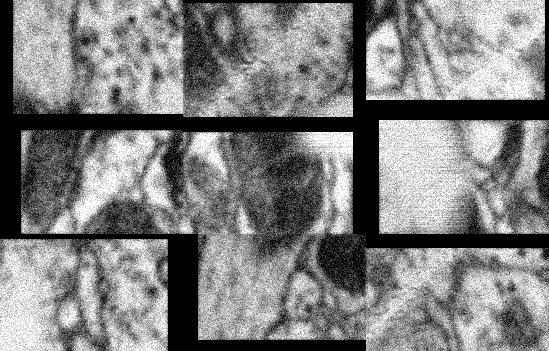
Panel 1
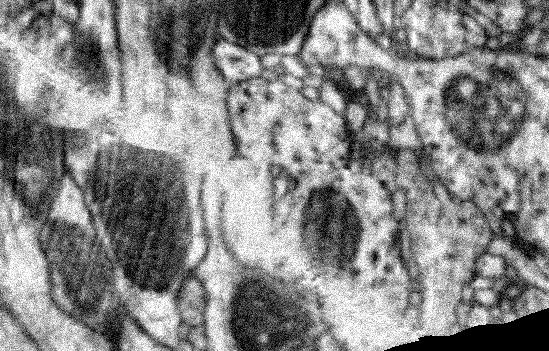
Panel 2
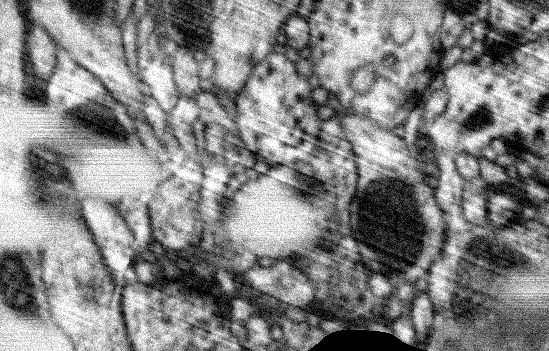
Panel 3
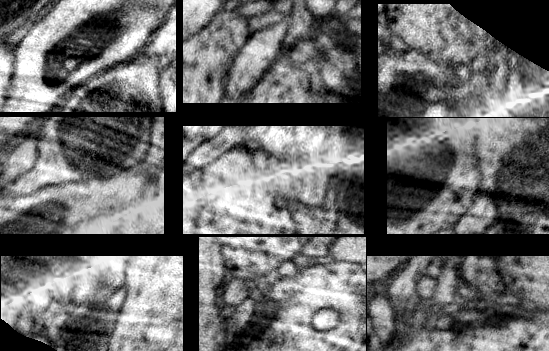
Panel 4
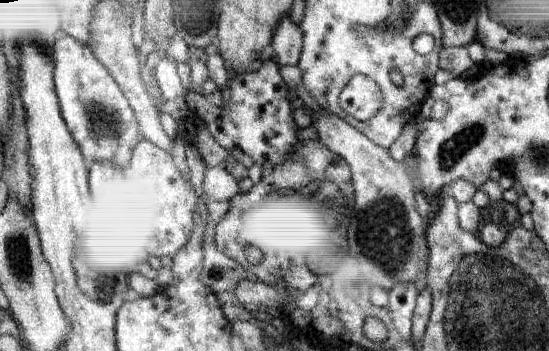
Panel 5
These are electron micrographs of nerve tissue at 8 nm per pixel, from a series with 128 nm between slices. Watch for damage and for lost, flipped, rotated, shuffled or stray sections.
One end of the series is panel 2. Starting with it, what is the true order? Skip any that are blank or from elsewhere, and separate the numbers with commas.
2, 1, 4, 3, 5

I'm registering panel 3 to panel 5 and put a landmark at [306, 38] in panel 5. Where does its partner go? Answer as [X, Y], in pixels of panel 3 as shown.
[311, 20]

